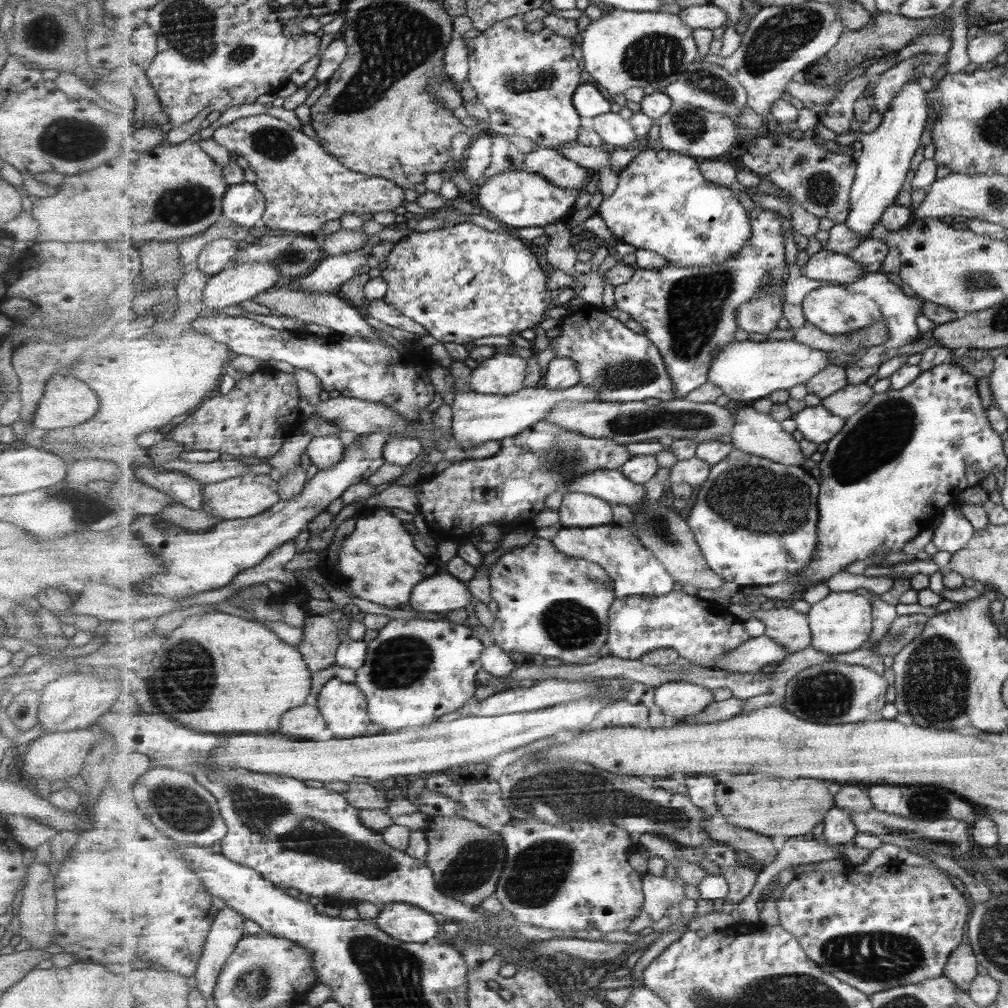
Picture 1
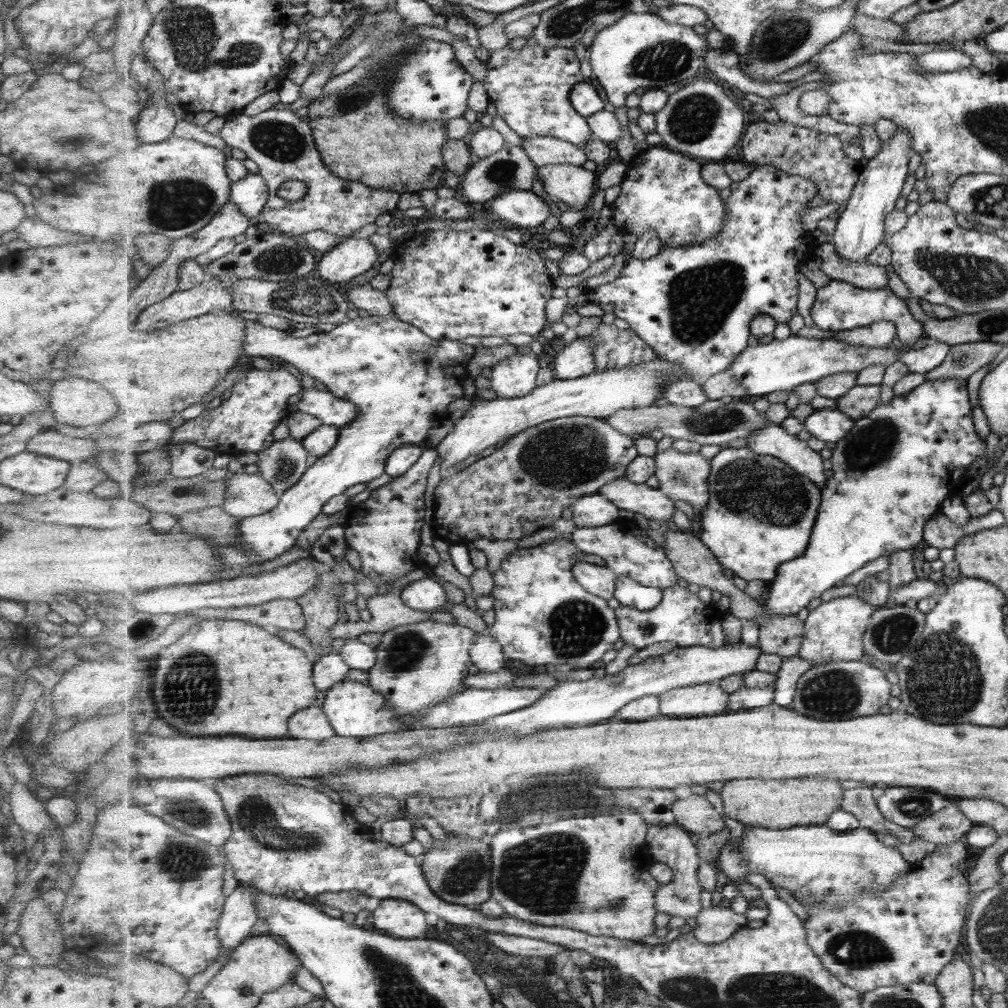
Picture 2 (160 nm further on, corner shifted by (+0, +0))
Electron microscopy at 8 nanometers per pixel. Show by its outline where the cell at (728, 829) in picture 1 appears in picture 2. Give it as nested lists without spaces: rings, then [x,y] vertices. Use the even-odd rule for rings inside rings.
[[[690,794],[677,799],[672,806],[676,822],[695,836],[715,834],[725,828],[725,820],[709,799],[701,794]]]

